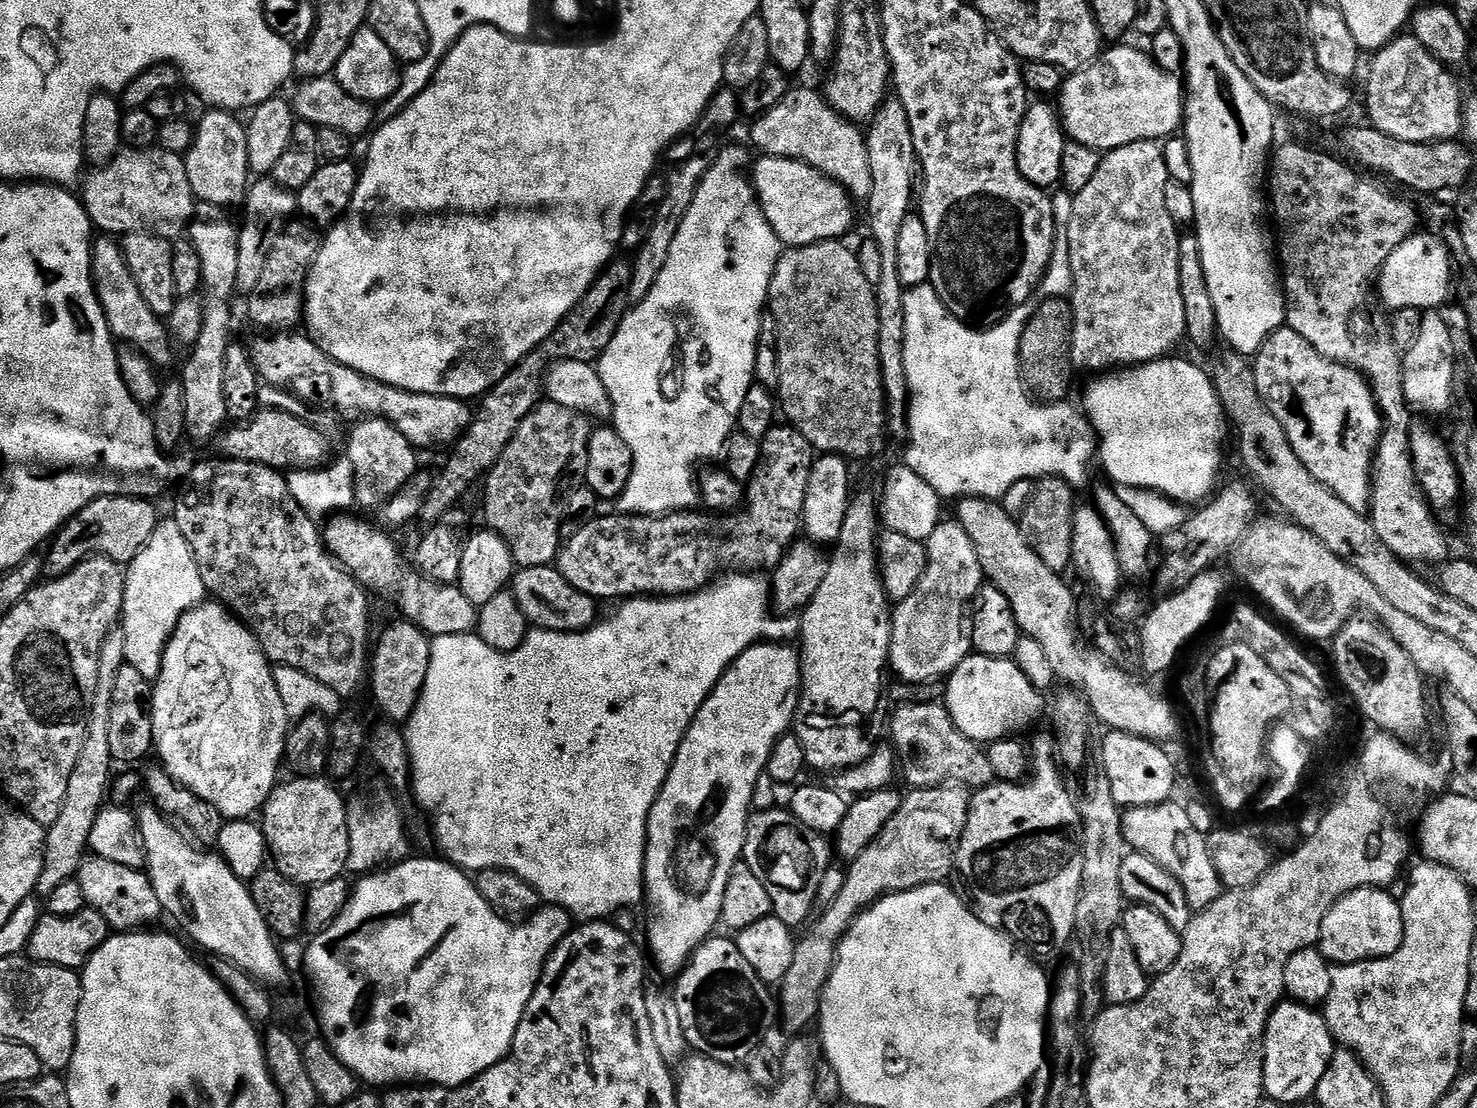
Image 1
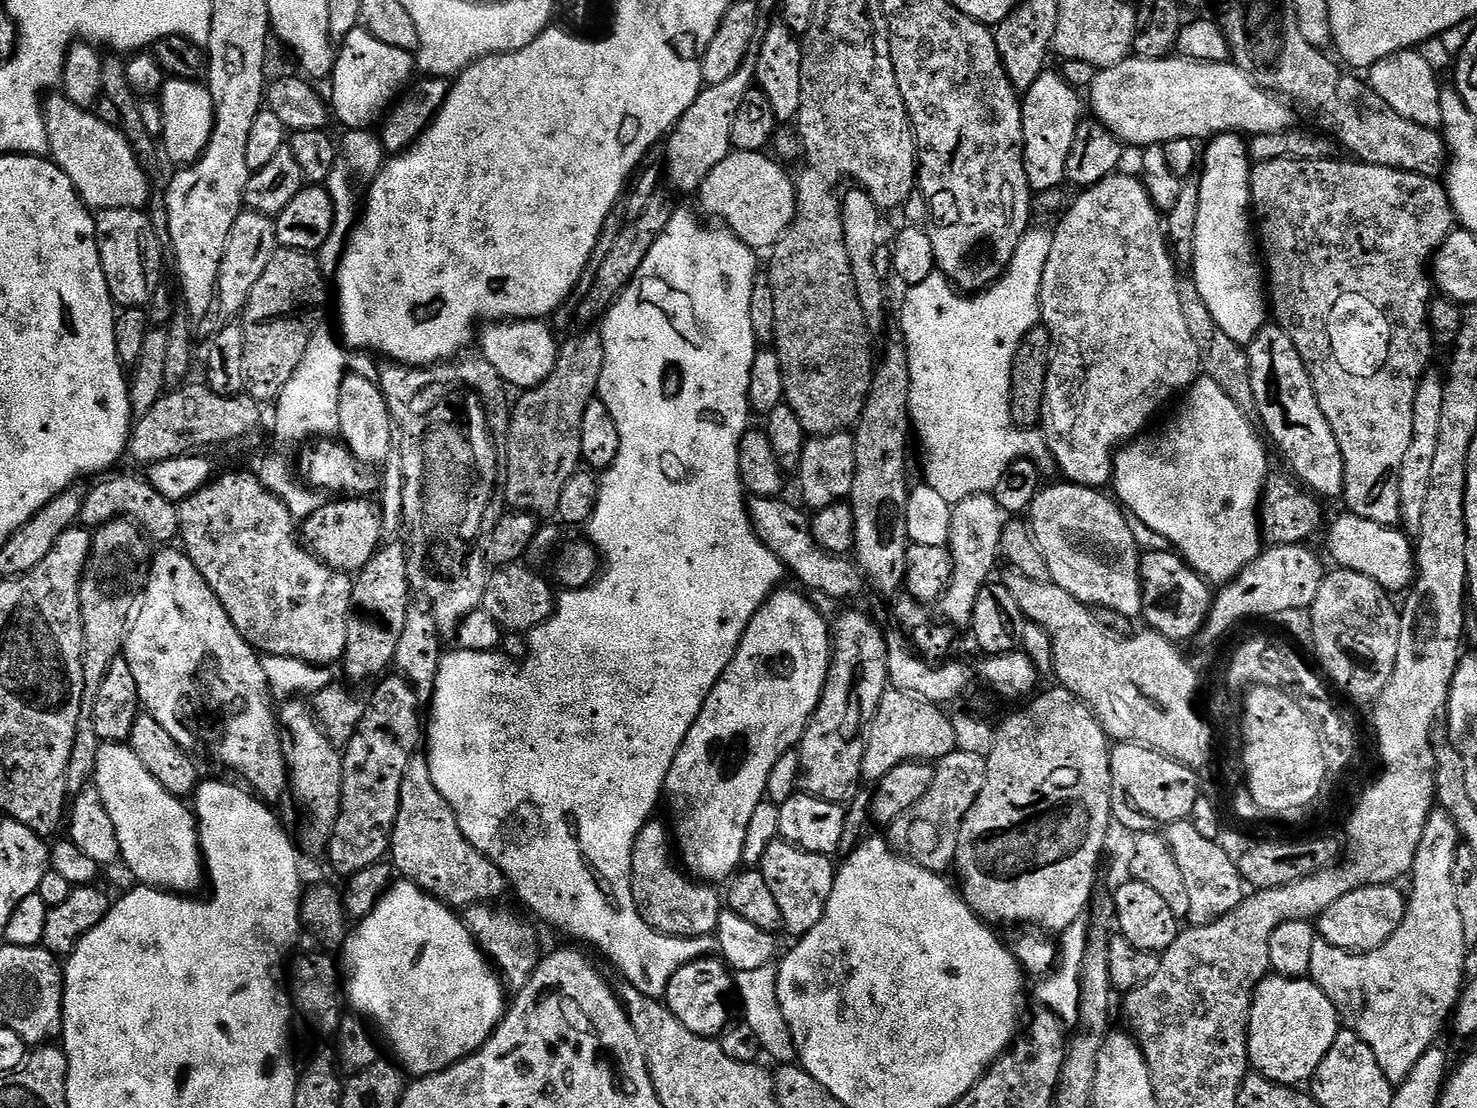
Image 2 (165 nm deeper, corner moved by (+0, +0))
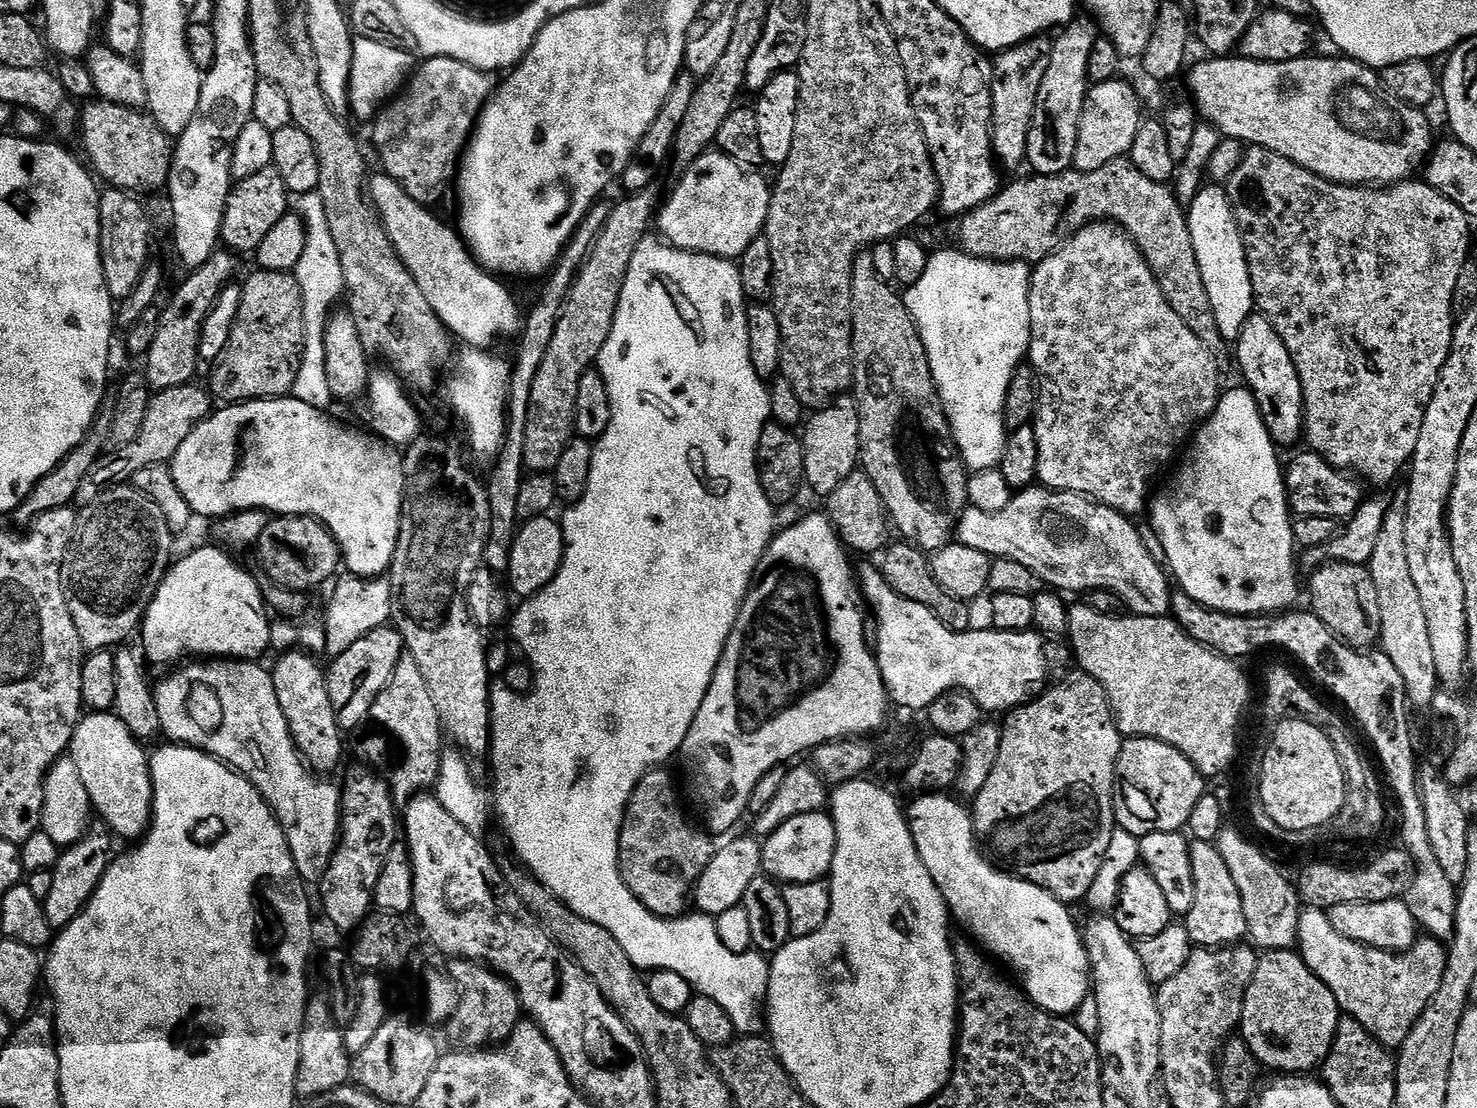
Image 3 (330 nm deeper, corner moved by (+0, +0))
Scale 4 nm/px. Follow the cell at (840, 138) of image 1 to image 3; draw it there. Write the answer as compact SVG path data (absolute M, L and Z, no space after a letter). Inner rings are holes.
M865 250L856 257L852 264L852 388L858 406L860 464L882 498L891 527L895 531L897 528L907 543L931 554L953 543L956 521L969 507L970 473L952 437L920 331L904 304L903 295L895 290L874 270L871 251Z

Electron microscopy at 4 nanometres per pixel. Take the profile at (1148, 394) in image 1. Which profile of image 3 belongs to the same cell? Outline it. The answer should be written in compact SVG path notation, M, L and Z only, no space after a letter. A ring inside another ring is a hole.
M1247 387L1232 388L1216 402L1211 416L1196 429L1179 461L1180 469L1172 480L1172 492L1164 488L1150 500L1150 531L1162 542L1164 560L1179 591L1190 594L1194 602L1216 612L1239 616L1279 614L1291 609L1300 592L1296 581L1298 545L1292 536L1293 517L1284 486L1282 460L1276 457L1278 445L1268 433L1256 399Z

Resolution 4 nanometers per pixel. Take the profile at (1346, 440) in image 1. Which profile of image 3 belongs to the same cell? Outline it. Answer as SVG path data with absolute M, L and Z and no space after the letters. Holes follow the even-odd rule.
M1253 314L1241 328L1234 348L1240 372L1244 375L1243 383L1256 399L1268 433L1280 446L1292 444L1296 439L1299 441L1304 431L1304 395L1298 370L1294 366L1290 350L1286 350L1286 342L1278 338L1274 326L1270 326L1265 316Z

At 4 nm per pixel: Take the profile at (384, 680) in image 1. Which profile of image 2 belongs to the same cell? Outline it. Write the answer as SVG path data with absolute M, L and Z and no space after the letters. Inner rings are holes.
M388 674L376 686L372 697L367 697L362 722L358 722L358 730L354 730L354 738L350 738L348 747L342 752L344 761L342 802L326 849L326 857L328 856L333 870L341 878L358 874L366 870L366 866L381 863L389 855L394 822L398 818L398 802L402 794L402 774L406 774L406 766L410 766L412 757L417 755L419 748L416 747L419 744L421 747L422 744L422 720L420 724L422 702L416 697L412 683L399 674Z

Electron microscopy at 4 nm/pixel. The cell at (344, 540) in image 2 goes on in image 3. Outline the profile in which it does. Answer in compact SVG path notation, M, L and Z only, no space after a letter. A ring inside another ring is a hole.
M313 516L272 518L254 545L254 552L260 559L265 574L272 579L271 583L290 592L307 593L308 587L316 588L328 579L331 581L342 568L338 542L330 534L330 530Z

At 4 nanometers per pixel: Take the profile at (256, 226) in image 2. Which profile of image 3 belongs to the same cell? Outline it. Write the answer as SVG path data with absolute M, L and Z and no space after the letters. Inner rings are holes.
M217 250L201 268L193 268L187 273L188 277L176 288L176 293L168 300L168 305L163 305L158 322L158 335L154 338L154 346L150 346L146 363L148 365L142 368L144 377L148 380L148 385L156 392L177 388L183 384L193 383L192 375L198 372L200 368L200 359L198 358L198 338L202 334L202 326L206 320L206 314L210 312L218 294L228 285L237 279L236 260L237 257L228 250Z

